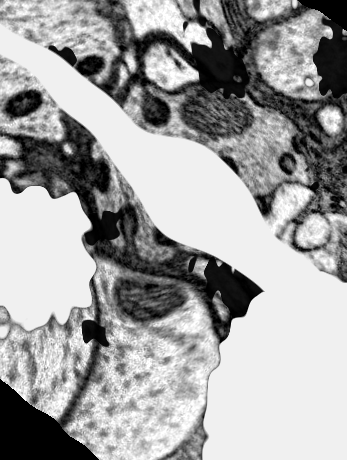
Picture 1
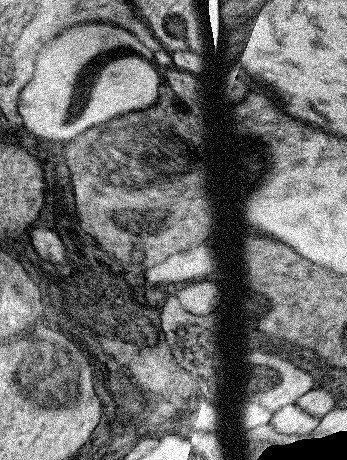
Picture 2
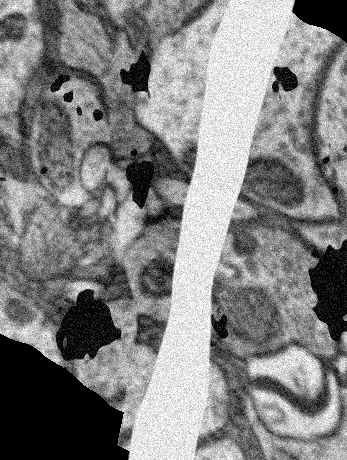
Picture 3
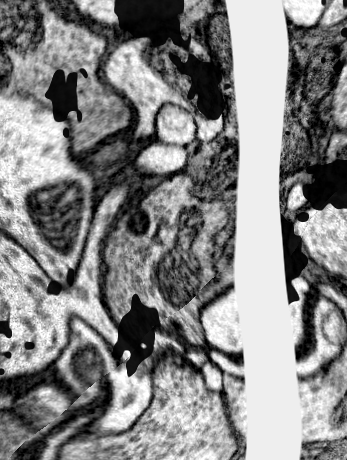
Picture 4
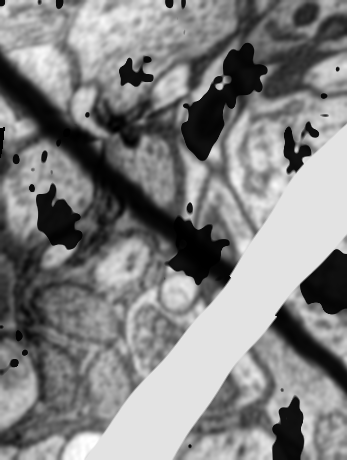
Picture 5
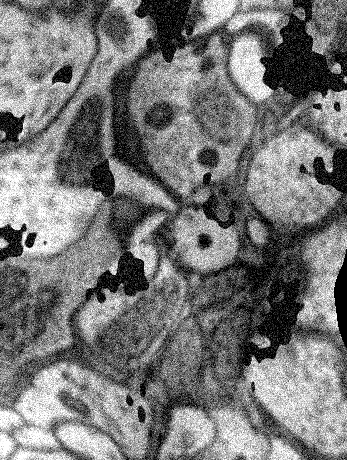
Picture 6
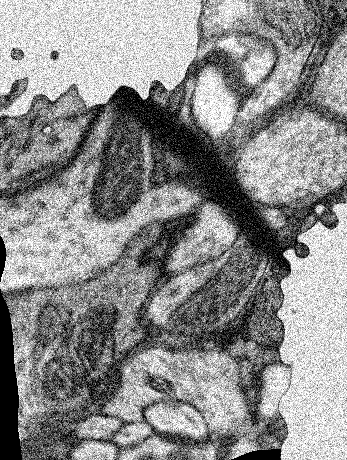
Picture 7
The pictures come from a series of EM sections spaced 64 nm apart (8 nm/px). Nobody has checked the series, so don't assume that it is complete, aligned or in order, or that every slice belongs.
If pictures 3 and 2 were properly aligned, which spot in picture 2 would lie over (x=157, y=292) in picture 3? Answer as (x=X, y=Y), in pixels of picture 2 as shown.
(x=124, y=211)

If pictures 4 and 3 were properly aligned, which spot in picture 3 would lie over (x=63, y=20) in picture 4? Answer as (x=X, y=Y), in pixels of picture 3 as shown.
(x=66, y=15)

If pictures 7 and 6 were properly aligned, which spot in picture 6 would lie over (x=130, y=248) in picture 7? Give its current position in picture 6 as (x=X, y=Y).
(x=94, y=215)

